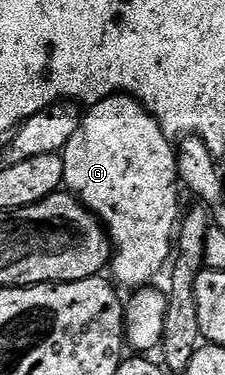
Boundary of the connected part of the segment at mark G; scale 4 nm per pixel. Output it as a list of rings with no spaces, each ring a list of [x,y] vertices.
[[[118,93],[91,106],[81,116],[78,131],[66,143],[64,158],[64,185],[91,211],[112,238],[114,256],[110,273],[117,282],[129,285],[135,291],[147,286],[156,277],[156,272],[165,265],[174,253],[174,234],[182,216],[180,191],[176,173],[177,150],[162,131],[156,118],[150,116],[135,97]]]

